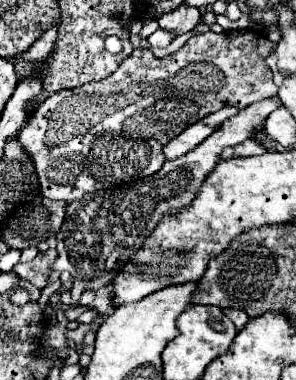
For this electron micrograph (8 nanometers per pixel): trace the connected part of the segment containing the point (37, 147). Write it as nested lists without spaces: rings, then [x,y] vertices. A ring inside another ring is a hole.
[[[249,29],[225,33],[209,31],[193,35],[179,51],[163,59],[155,57],[151,49],[137,47],[127,59],[123,59],[123,63],[119,63],[117,71],[113,71],[109,77],[53,93],[37,107],[17,139],[21,149],[33,161],[41,193],[49,199],[71,203],[95,189],[123,185],[131,179],[153,175],[165,163],[163,147],[189,125],[223,109],[225,105],[245,109],[247,105],[261,99],[277,97],[271,69],[263,63],[265,55],[269,53],[269,45],[273,47],[265,35],[257,35]]]

